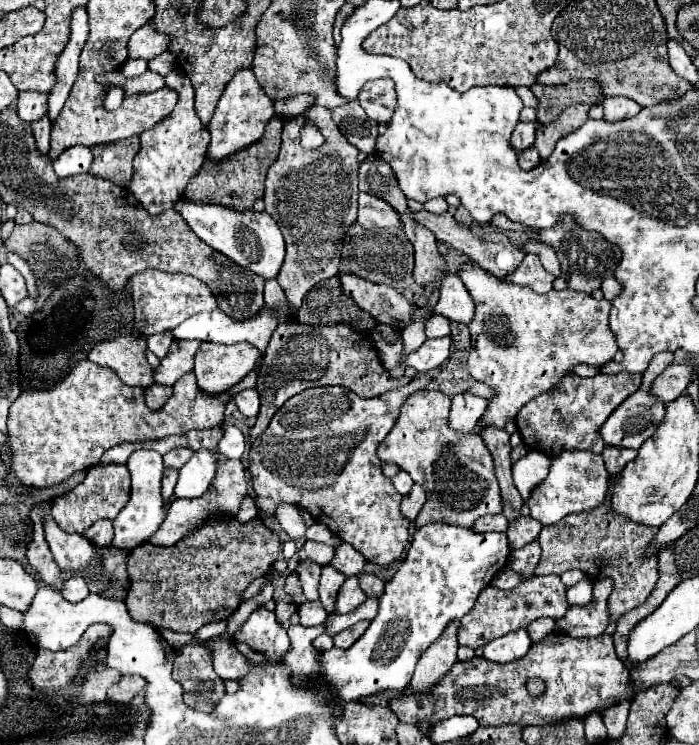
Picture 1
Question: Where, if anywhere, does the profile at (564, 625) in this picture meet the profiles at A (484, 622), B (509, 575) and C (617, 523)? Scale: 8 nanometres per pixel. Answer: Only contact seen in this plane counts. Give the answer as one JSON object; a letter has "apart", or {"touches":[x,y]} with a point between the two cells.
{"A":{"touches":[565,613]},"B":"apart","C":{"touches":[609,595]}}

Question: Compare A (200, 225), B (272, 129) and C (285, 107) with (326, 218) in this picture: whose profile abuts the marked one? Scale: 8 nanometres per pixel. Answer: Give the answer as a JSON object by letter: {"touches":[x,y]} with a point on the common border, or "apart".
{"A":{"touches":[282,237]},"B":{"touches":[276,156]},"C":{"touches":[297,113]}}

